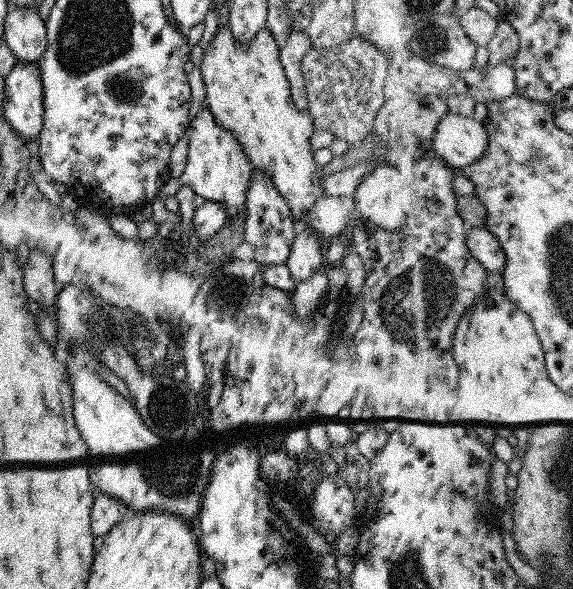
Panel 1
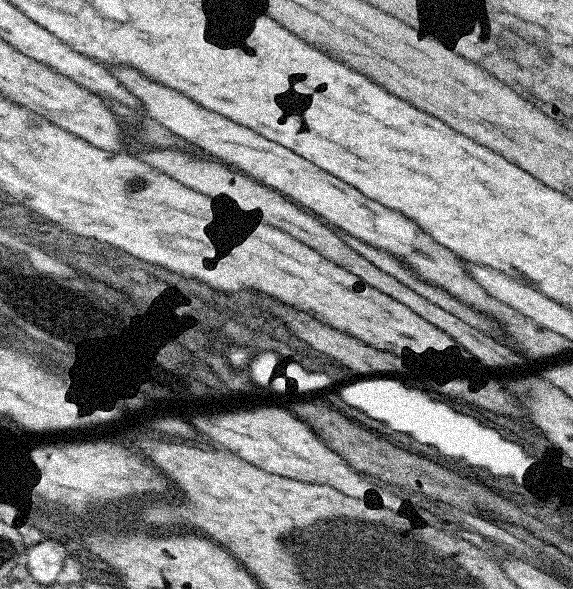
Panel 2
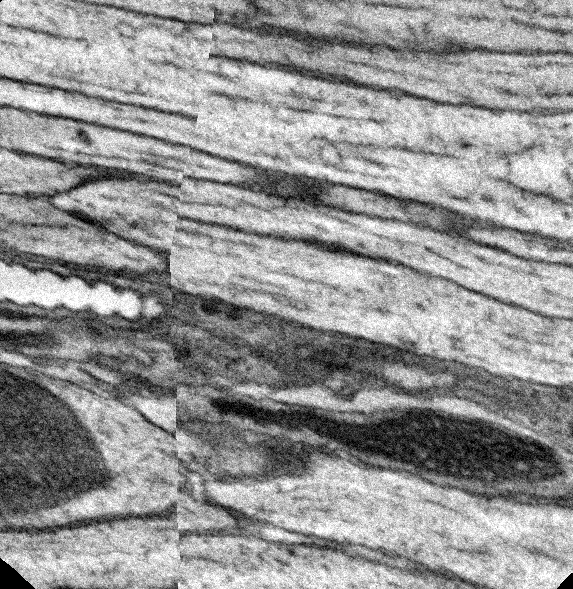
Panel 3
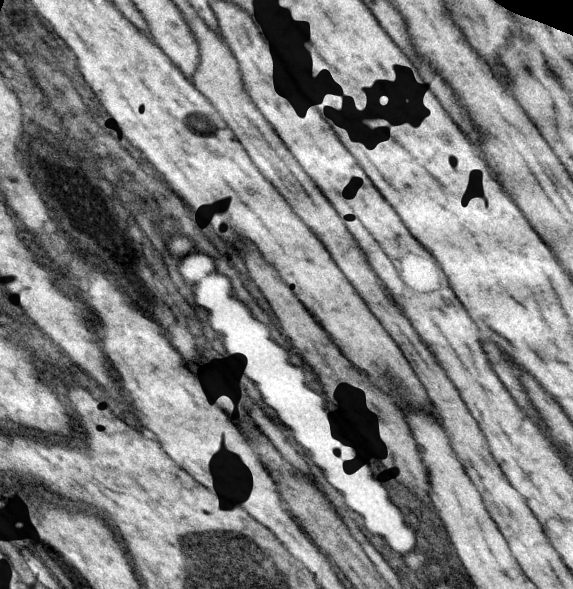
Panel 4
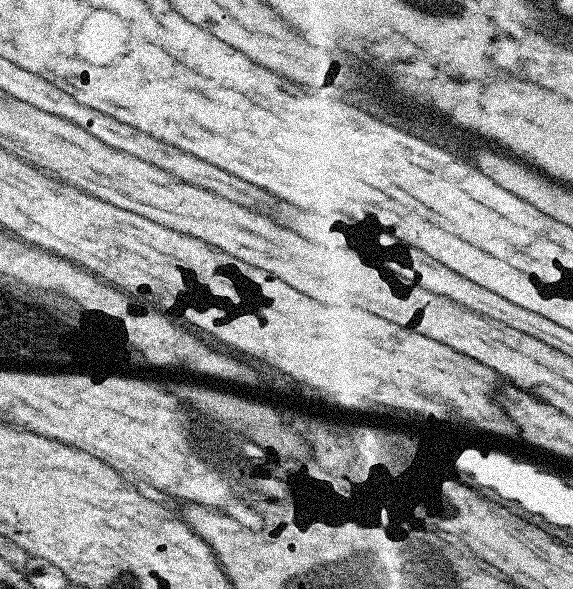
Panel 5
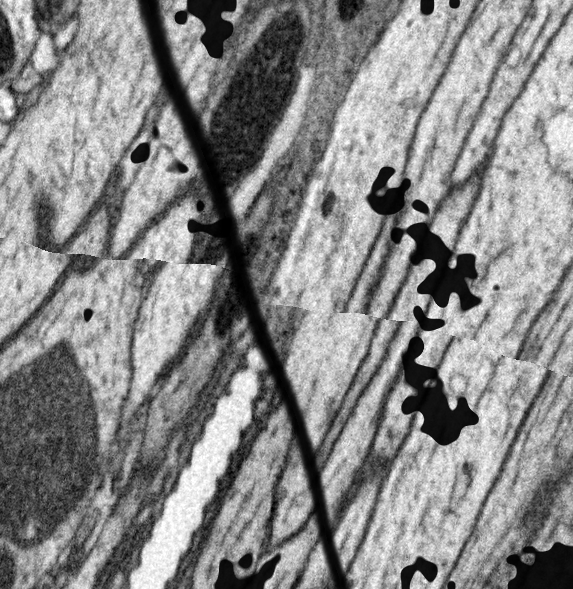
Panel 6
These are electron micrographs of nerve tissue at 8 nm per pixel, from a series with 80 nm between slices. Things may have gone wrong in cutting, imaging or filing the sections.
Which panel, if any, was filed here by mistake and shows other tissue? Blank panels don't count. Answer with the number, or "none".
1

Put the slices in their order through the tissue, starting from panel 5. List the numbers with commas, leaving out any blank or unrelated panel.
5, 3, 6, 2, 4

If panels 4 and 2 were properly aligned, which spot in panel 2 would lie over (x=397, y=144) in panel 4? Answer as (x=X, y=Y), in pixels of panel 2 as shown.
(x=319, y=118)

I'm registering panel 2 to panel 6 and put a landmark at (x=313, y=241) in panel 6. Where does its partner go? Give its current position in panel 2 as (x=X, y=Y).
(x=201, y=249)

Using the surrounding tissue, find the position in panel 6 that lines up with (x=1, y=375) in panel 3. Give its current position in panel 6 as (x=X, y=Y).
(x=83, y=497)

